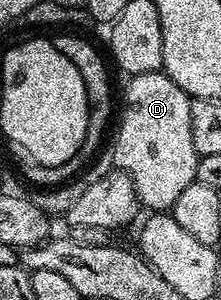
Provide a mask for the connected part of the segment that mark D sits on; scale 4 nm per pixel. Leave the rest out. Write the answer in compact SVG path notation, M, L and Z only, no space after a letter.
M163 71L147 72L131 77L124 88L124 113L116 141L110 145L113 165L133 180L133 190L139 203L148 210L168 210L196 178L197 154L194 138L190 138L190 106L192 100Z

